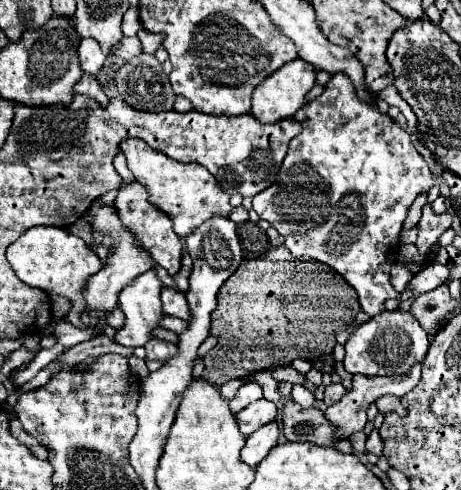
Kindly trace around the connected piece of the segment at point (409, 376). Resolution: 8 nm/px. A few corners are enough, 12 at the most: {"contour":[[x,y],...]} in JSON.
{"contour":[[422,361],[400,377],[354,375],[354,389],[324,415],[336,437],[366,425],[382,395],[402,397],[420,381]]}

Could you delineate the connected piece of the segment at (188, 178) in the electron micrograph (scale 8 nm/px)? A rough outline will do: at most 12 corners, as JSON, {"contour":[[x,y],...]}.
{"contour":[[124,139],[128,169],[178,237],[230,195],[202,165],[174,161],[142,139]]}

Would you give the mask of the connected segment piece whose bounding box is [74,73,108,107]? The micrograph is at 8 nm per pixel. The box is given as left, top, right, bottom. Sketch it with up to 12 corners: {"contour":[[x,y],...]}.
{"contour":[[90,73],[82,75],[74,93],[94,97],[104,107],[108,97]]}

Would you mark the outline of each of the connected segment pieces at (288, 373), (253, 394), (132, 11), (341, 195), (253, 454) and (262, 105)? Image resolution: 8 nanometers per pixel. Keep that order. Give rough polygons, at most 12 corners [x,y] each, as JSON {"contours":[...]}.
{"contours":[[[292,365],[268,367],[276,381],[304,383]],[[254,381],[238,389],[230,401],[232,413],[264,397],[262,387]],[[130,7],[123,15],[122,33],[136,36],[142,29],[138,7]],[[332,75],[252,199],[374,317],[434,177]],[[266,423],[254,431],[240,459],[252,469],[276,447],[280,429]],[[302,59],[254,89],[262,123],[290,119],[306,103],[316,71]]]}

